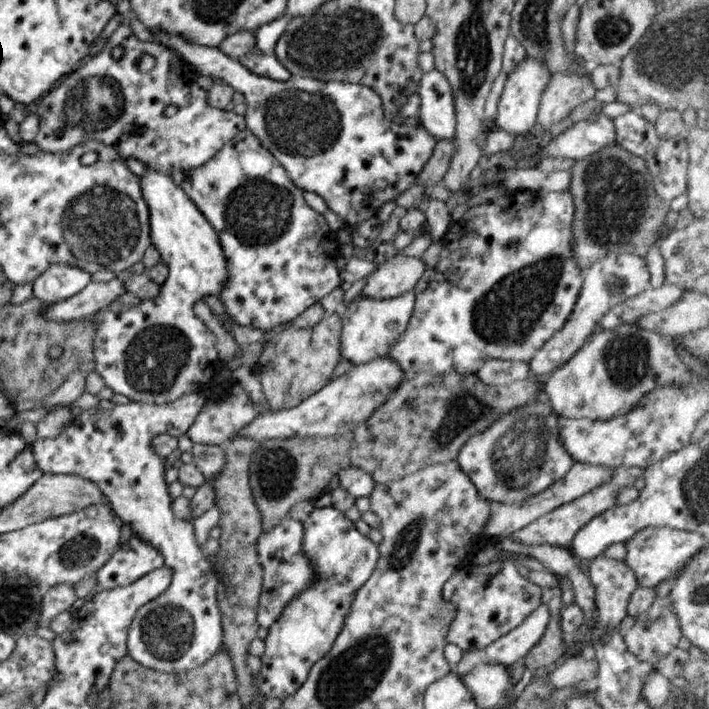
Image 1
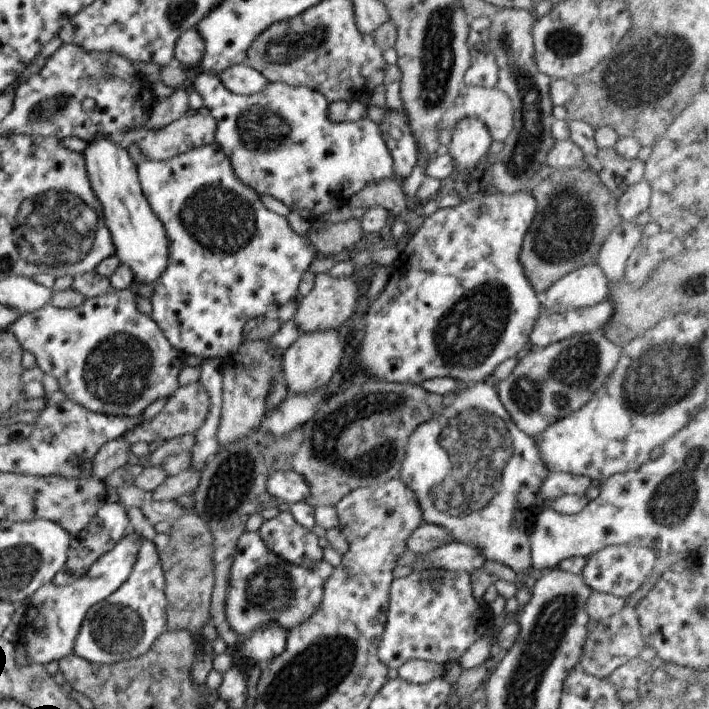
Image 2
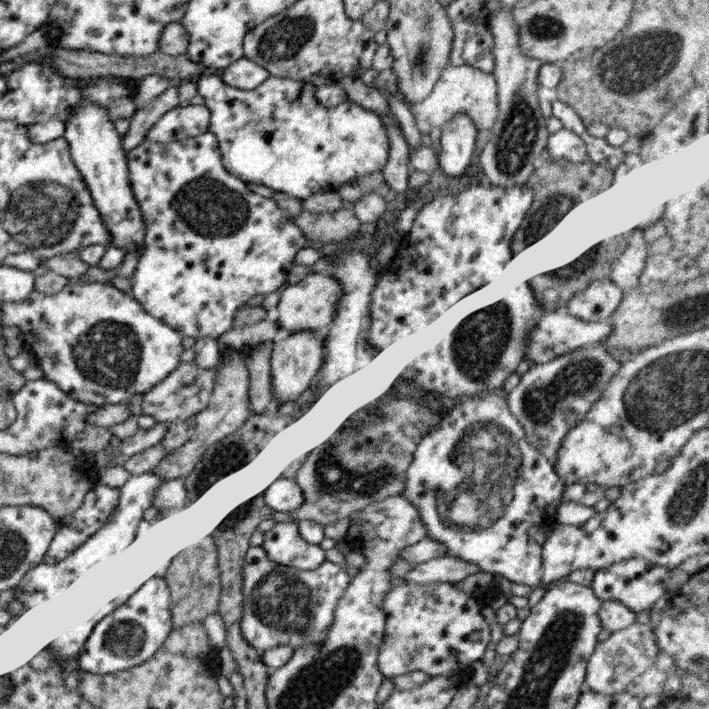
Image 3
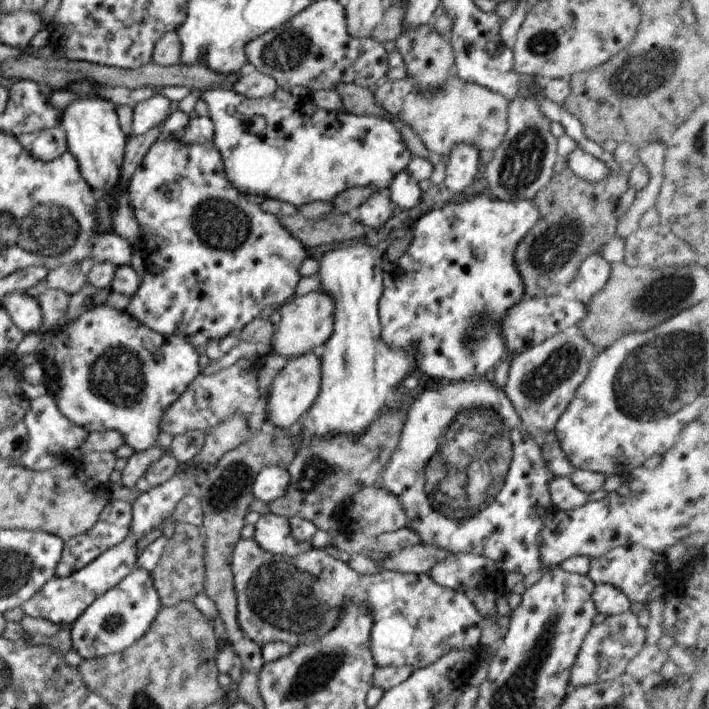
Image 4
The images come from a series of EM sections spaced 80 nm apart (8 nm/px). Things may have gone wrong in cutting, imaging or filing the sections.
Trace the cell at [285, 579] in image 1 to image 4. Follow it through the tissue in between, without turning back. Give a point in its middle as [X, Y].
[296, 600]

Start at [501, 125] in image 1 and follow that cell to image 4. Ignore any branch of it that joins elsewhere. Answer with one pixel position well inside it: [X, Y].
[463, 164]

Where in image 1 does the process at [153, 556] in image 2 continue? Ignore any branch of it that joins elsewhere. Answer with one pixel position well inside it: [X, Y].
[181, 630]

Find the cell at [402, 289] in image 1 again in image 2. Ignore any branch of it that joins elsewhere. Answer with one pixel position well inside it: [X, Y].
[331, 304]

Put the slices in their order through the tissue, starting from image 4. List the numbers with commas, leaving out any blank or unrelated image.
4, 3, 2, 1

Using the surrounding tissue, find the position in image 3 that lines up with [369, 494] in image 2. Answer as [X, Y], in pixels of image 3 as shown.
[378, 508]

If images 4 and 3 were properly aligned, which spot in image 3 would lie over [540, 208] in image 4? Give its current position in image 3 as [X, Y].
[532, 196]

